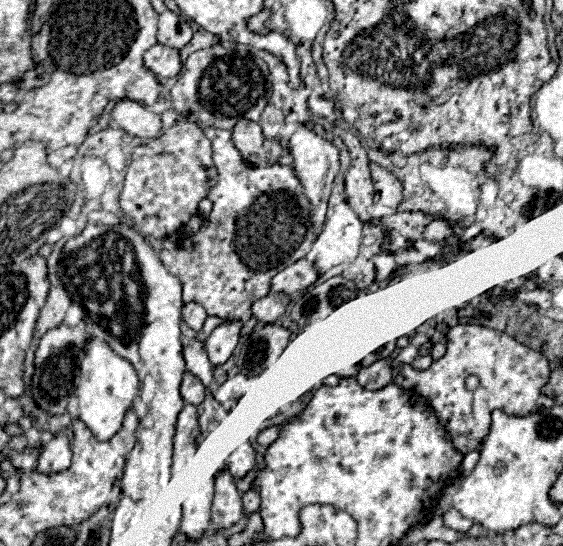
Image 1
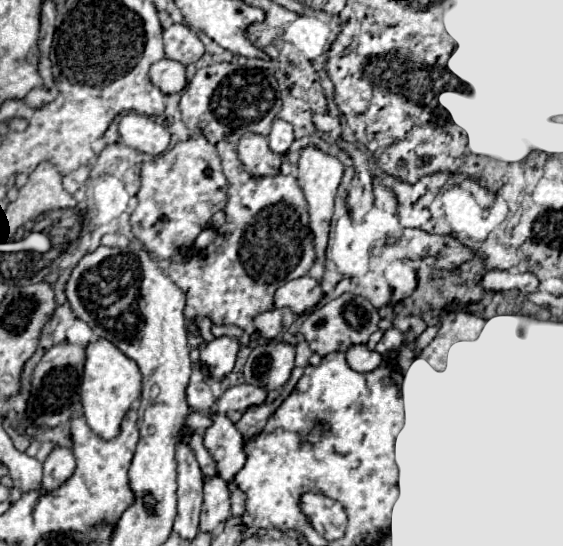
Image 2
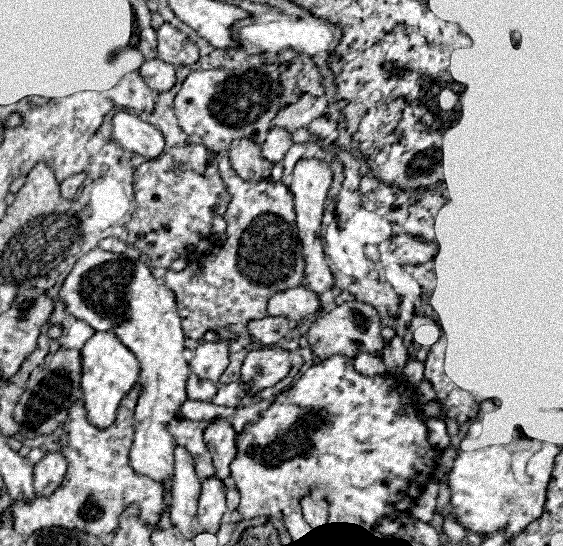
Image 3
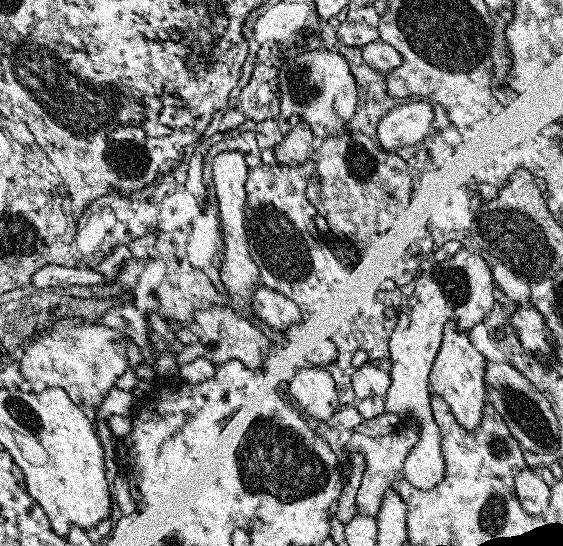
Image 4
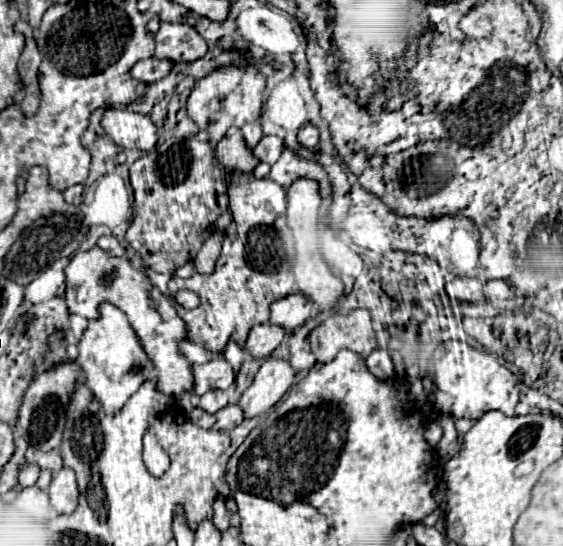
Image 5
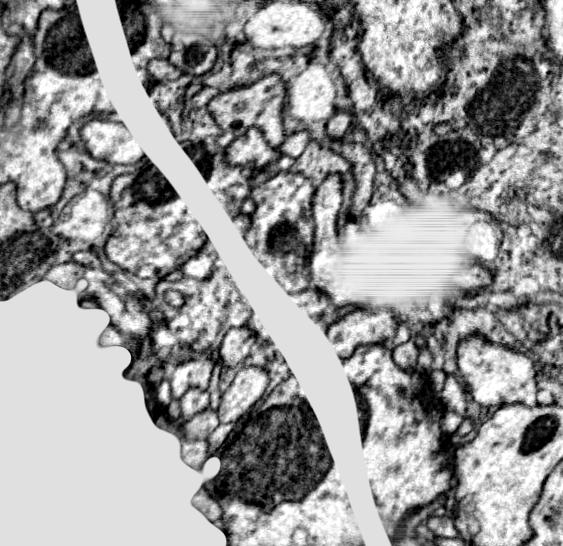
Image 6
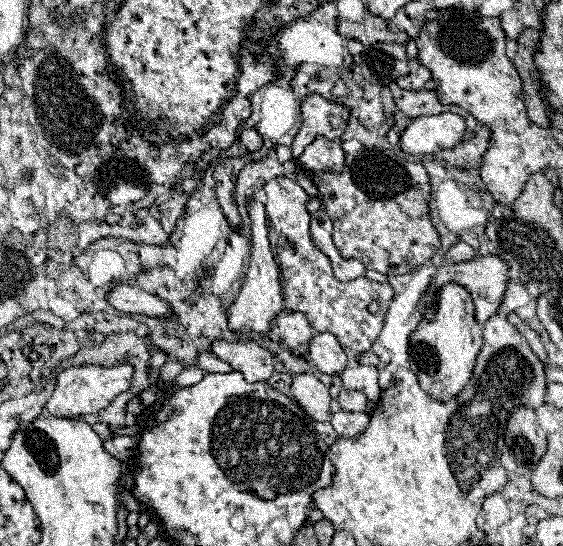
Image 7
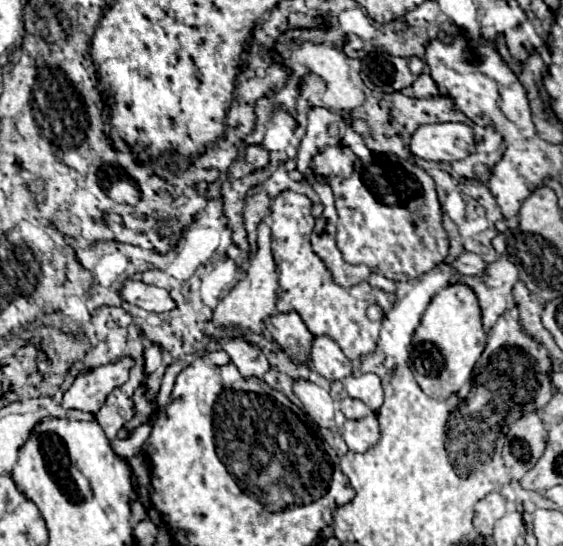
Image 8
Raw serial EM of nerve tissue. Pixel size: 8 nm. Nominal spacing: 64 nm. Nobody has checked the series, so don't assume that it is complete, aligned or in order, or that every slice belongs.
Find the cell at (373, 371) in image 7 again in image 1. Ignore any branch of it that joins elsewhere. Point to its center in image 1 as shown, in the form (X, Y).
(219, 344)

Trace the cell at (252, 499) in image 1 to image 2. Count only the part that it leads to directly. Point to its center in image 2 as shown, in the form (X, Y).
(237, 500)

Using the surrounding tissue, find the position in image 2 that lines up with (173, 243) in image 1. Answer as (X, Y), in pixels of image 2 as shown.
(181, 254)

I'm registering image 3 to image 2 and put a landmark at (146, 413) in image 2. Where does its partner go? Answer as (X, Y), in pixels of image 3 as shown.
(144, 406)

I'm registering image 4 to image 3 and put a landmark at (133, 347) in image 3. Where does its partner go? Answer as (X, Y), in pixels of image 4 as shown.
(433, 357)

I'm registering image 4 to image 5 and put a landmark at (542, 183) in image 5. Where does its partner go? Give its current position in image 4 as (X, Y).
(21, 187)

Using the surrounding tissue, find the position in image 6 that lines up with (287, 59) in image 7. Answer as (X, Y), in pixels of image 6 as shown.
(304, 42)

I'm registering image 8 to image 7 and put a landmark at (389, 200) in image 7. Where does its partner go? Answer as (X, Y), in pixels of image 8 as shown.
(399, 202)

